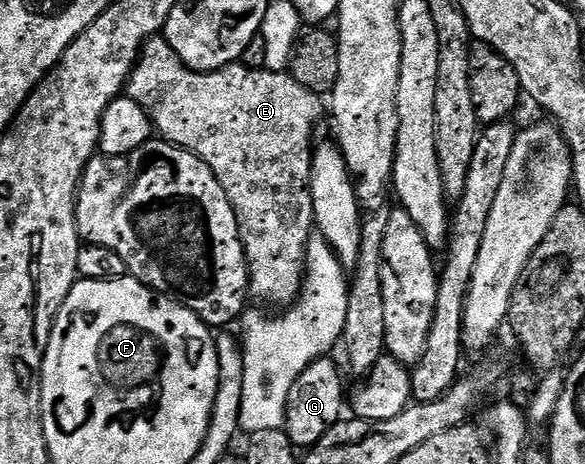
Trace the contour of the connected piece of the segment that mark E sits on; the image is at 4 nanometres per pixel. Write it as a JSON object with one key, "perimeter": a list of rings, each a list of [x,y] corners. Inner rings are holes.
{"perimeter":[[[155,35],[142,46],[142,51],[138,55],[138,62],[135,63],[133,71],[130,73],[130,80],[126,82],[124,90],[125,96],[130,97],[150,117],[151,126],[160,132],[161,140],[170,142],[171,145],[179,145],[181,149],[186,149],[190,153],[196,154],[199,159],[211,169],[224,191],[228,195],[228,203],[232,203],[236,223],[240,231],[242,246],[246,252],[246,266],[250,272],[250,297],[263,306],[282,305],[278,307],[289,307],[298,298],[298,293],[302,289],[302,278],[306,275],[306,245],[309,243],[312,234],[315,232],[314,208],[312,207],[312,195],[310,194],[310,159],[312,150],[315,148],[314,128],[318,125],[322,113],[324,117],[324,101],[319,94],[314,93],[308,87],[296,83],[296,79],[291,77],[289,72],[272,73],[265,67],[249,69],[243,63],[225,65],[223,69],[214,69],[211,73],[201,73],[195,69],[190,69],[172,51],[172,47],[167,43],[165,36]]]}

